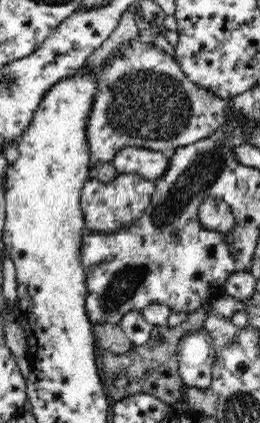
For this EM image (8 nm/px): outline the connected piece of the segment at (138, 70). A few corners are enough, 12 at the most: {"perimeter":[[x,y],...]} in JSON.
{"perimeter":[[138,37],[100,70],[90,175],[124,147],[172,154],[230,99]]}

